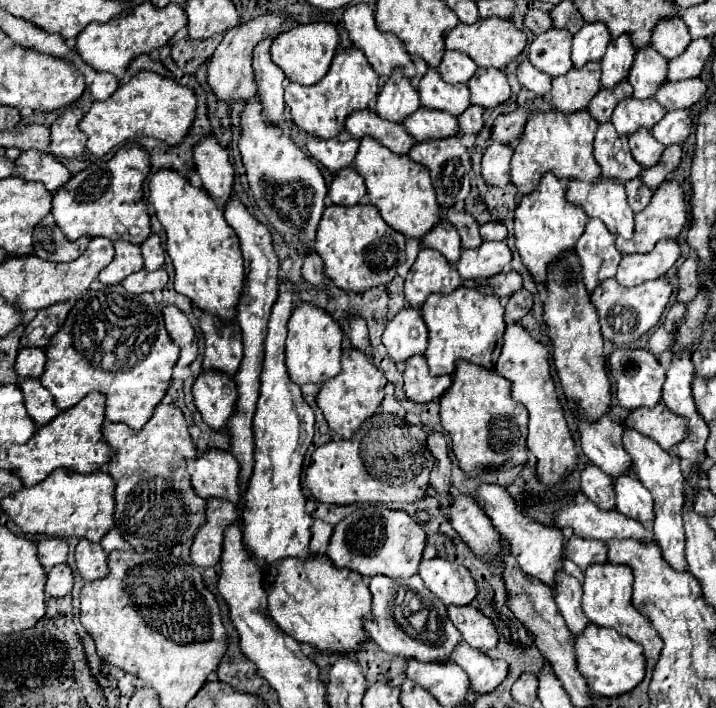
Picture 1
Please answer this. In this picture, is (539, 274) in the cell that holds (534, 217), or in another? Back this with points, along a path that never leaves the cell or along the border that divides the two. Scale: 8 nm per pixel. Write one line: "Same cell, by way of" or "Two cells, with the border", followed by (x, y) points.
Same cell, by way of (540, 246)

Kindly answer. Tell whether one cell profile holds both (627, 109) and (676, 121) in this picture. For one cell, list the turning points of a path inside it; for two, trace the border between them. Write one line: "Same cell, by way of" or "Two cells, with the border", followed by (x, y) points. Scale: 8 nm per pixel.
Two cells, with the border (651, 133), (651, 131), (656, 127), (656, 124), (659, 124), (660, 120), (664, 119), (664, 116), (666, 115), (667, 111)

